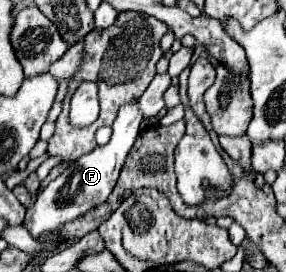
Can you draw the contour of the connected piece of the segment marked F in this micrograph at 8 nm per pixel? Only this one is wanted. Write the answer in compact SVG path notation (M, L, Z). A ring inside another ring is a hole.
M138 104L122 106L118 112L118 118L112 124L114 134L112 134L110 142L104 146L96 146L92 152L82 154L58 178L54 178L46 188L42 188L38 192L38 198L36 198L34 206L26 210L26 220L24 220L24 226L34 240L40 240L42 234L52 234L52 232L60 230L66 222L72 222L78 216L92 210L92 206L106 202L112 188L116 186L118 174L128 158L128 152L134 146L134 140L138 138L140 122L142 122L142 116L138 110ZM68 192L74 192L74 196L70 196Z

